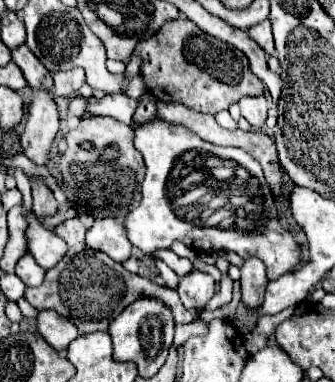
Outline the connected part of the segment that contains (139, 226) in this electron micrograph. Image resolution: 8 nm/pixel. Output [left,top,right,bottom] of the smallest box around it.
[88,94,302,280]

